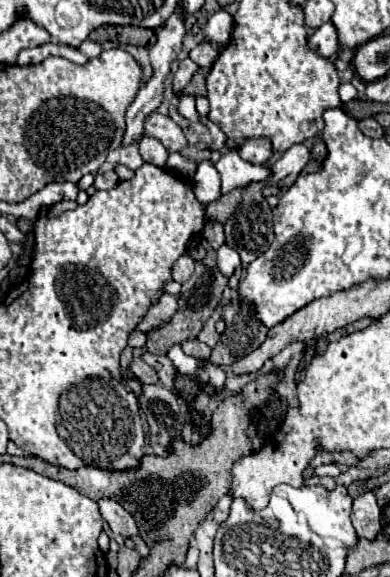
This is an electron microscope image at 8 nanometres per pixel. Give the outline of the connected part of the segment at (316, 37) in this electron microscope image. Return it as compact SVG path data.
M332 22L322 24L312 36L308 36L306 44L310 50L314 50L322 58L332 58L340 48L336 40L336 28L332 28Z

